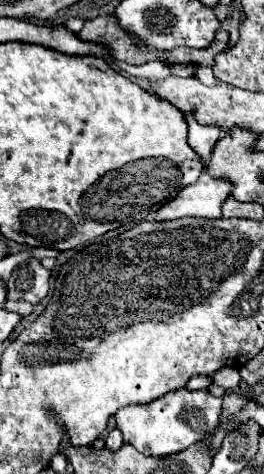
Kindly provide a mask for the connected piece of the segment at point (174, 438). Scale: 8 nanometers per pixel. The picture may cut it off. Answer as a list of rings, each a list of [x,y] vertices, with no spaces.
[[[176,390],[164,394],[148,404],[132,404],[116,412],[116,426],[124,436],[126,444],[132,444],[144,456],[170,456],[190,448],[192,444],[204,440],[220,422],[222,398],[214,398],[206,390]]]

